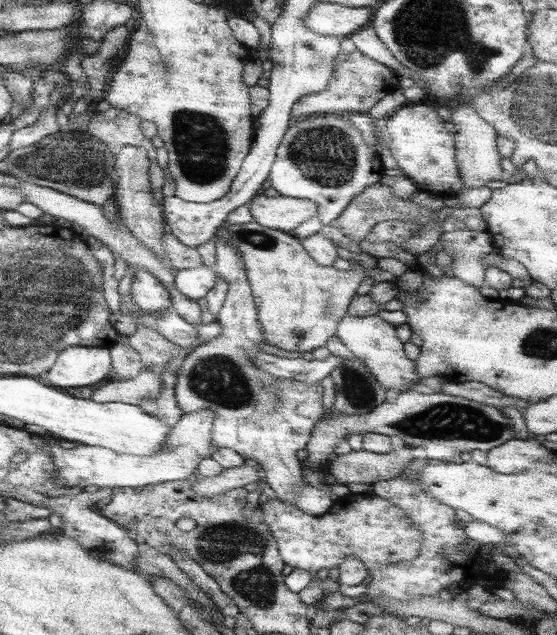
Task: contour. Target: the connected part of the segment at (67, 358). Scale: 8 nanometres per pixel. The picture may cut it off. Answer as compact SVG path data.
M70 346L56 354L46 379L54 387L86 387L104 381L110 371L108 348Z

